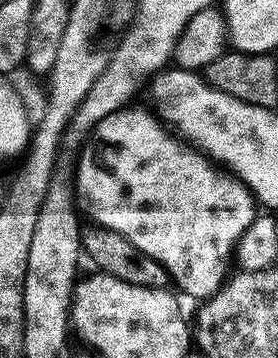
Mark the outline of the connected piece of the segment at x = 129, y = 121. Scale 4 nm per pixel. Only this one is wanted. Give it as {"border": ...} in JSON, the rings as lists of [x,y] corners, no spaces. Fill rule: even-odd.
{"border":[[[119,111],[105,117],[94,128],[90,140],[98,141],[87,140],[78,157],[76,197],[95,226],[119,233],[128,243],[144,251],[144,255],[159,261],[169,271],[173,284],[178,284],[188,296],[205,299],[226,284],[232,254],[244,231],[254,222],[256,198],[241,182],[226,179],[212,169],[199,152],[188,147],[181,149],[179,142],[172,141],[151,117],[146,113]]]}

